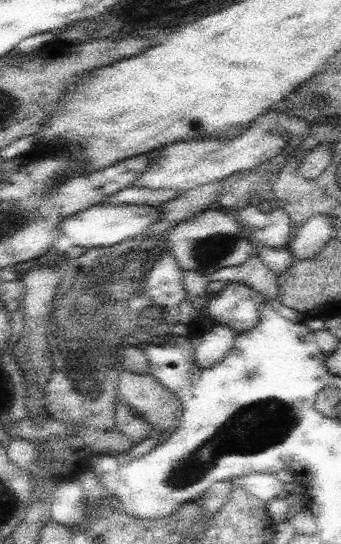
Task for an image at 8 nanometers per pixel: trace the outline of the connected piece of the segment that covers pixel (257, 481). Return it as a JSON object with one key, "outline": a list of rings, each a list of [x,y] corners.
{"outline":[[[253,473],[233,479],[232,485],[241,485],[248,493],[269,504],[285,494],[286,483],[280,481],[276,474]]]}

